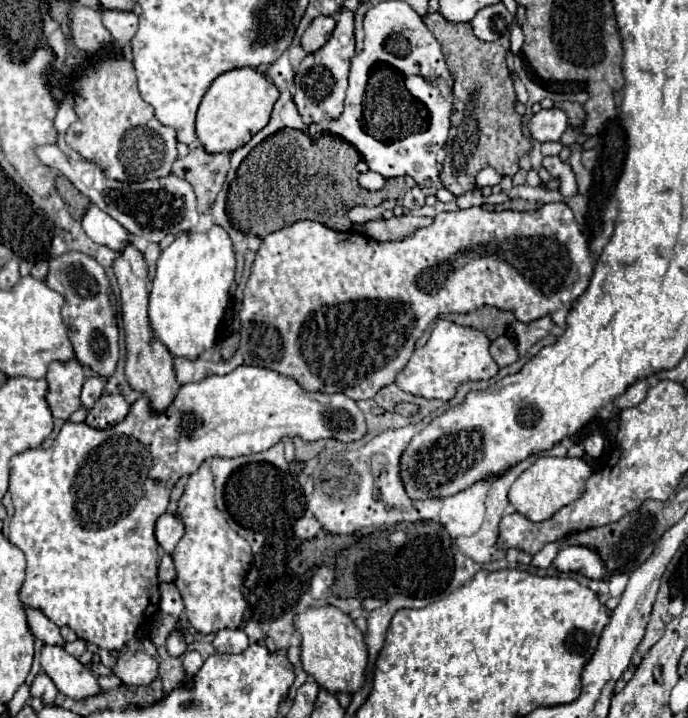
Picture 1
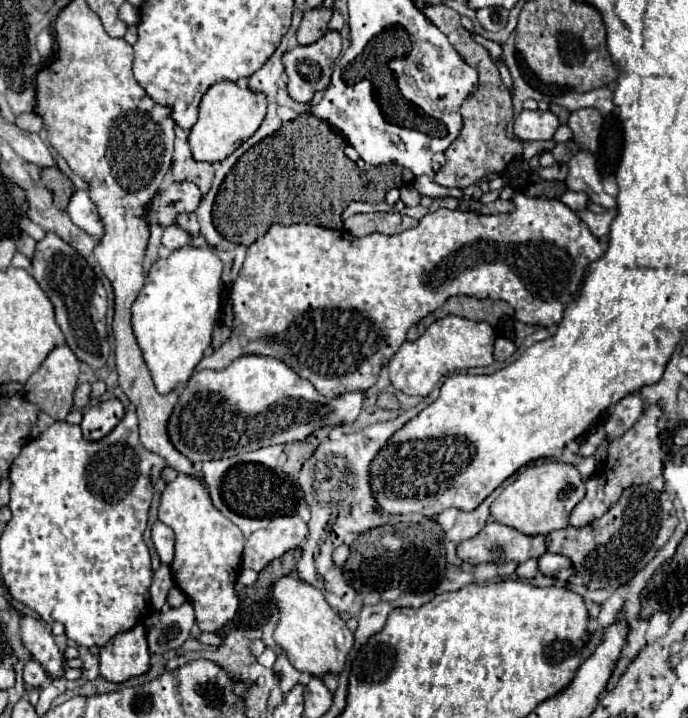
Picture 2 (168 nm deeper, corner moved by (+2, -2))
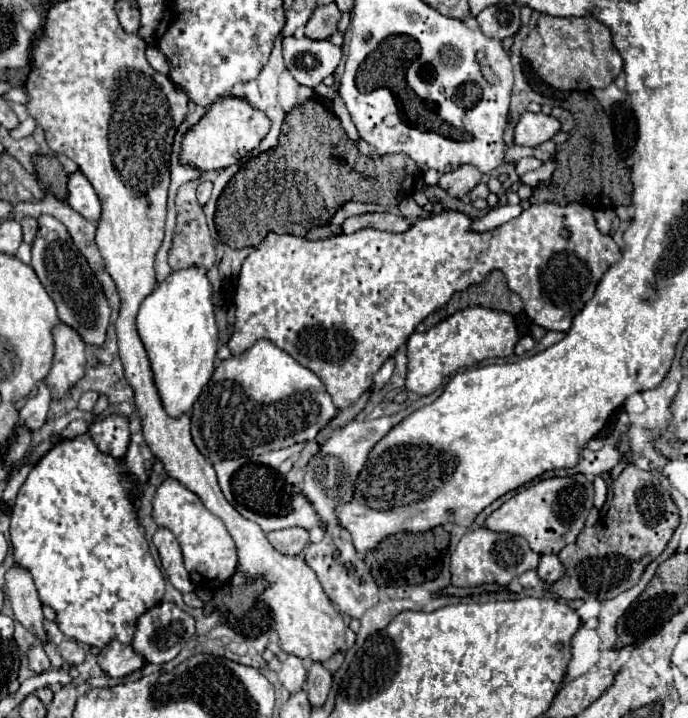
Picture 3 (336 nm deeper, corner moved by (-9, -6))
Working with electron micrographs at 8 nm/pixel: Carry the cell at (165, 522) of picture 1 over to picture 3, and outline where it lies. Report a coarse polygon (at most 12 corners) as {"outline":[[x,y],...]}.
{"outline":[[159,528],[153,536],[161,564],[179,592],[191,592],[179,542]]}

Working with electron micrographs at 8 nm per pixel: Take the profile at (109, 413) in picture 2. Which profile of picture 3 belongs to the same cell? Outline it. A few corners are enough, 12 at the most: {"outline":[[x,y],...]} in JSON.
{"outline":[[109,414],[87,434],[101,452],[121,458],[129,418]]}

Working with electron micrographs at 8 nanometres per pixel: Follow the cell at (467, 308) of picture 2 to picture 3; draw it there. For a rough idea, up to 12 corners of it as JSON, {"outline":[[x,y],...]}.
{"outline":[[493,270],[485,282],[455,294],[417,326],[425,332],[469,306],[517,316],[521,298]]}

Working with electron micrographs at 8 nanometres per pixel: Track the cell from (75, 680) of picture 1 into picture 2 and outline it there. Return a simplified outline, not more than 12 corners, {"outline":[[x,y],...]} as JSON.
{"outline":[[28,614],[20,616],[24,648],[52,676],[66,664],[52,632]]}

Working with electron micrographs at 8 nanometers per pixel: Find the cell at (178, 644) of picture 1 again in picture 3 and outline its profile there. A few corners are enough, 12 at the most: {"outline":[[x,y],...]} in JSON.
{"outline":[[161,602],[137,620],[131,646],[151,664],[195,638],[195,618]]}

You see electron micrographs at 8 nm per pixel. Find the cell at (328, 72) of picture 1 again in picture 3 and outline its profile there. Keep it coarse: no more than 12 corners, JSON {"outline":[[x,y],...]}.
{"outline":[[285,38],[291,76],[315,88],[335,74],[341,48],[329,40]]}

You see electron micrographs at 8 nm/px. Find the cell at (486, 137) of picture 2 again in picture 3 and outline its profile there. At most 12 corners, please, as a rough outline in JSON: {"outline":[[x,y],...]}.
{"outline":[[475,166],[441,174],[439,186],[465,198],[481,180]]}

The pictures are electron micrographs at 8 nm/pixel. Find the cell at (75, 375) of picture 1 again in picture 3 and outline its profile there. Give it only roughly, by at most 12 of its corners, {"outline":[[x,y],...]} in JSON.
{"outline":[[53,330],[55,360],[43,382],[61,400],[85,374],[85,344]]}

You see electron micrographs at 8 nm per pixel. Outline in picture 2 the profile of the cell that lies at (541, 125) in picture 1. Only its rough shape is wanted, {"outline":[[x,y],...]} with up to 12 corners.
{"outline":[[522,110],[514,120],[520,140],[550,140],[552,112]]}

